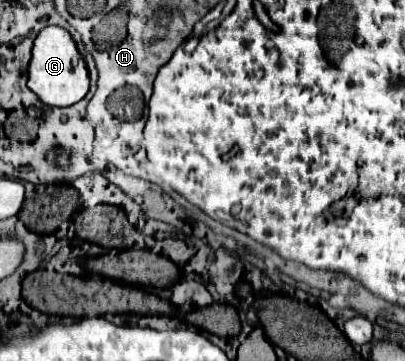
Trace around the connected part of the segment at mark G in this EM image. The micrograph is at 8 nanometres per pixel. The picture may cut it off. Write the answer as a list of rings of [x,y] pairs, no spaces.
[[[50,26],[36,36],[28,66],[28,88],[48,106],[70,106],[86,96],[90,88],[88,70],[72,36],[64,28]]]

